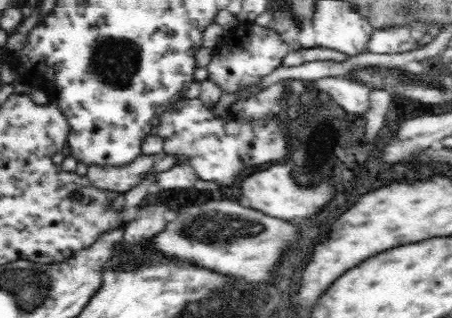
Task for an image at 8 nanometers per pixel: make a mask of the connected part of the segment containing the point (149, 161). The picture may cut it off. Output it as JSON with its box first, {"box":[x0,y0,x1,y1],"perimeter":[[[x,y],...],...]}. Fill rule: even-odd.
{"box":[88,154,156,193],"perimeter":[[[141,154],[133,164],[121,168],[99,168],[91,166],[88,170],[88,181],[99,190],[109,190],[119,193],[127,192],[135,187],[156,161],[155,155]]]}

